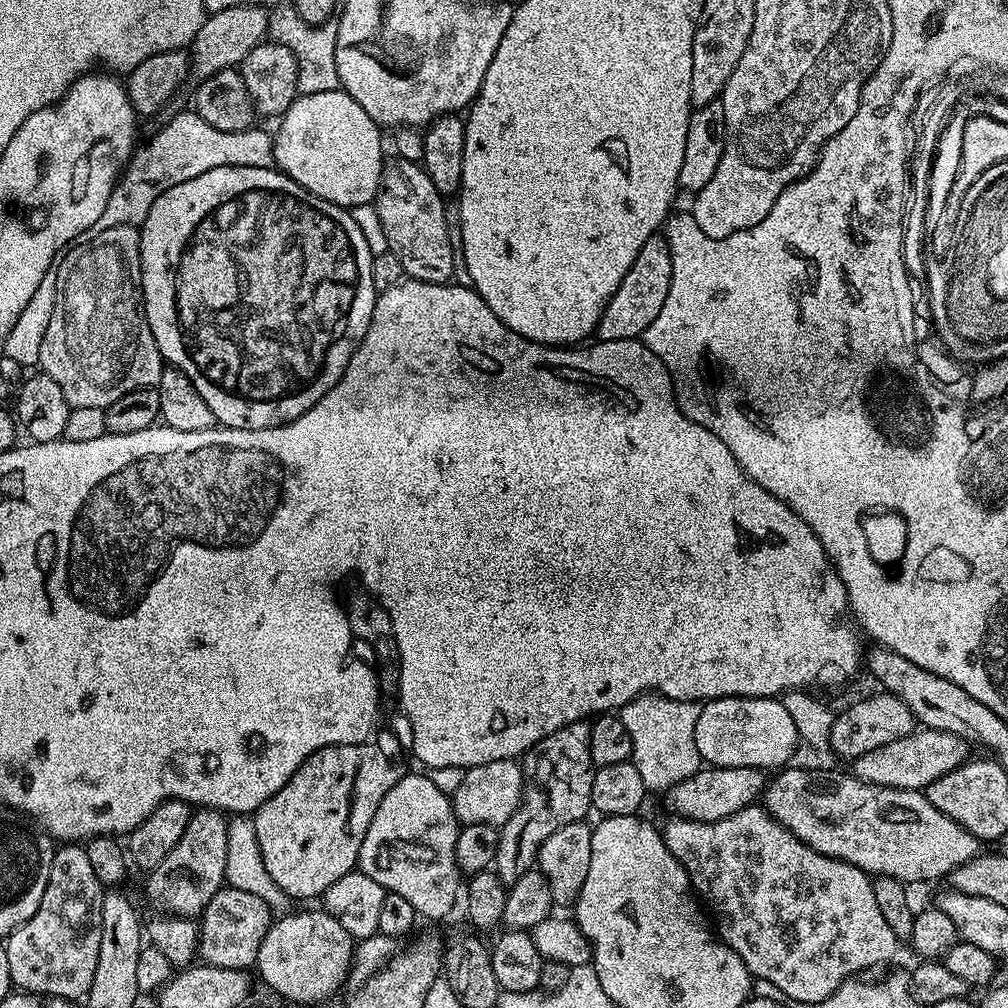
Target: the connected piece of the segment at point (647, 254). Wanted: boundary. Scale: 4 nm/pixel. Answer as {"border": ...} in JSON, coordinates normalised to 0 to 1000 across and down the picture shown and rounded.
{"border":[[[658,233],[647,234],[637,248],[633,248],[633,256],[629,256],[629,264],[621,268],[621,276],[609,288],[609,292],[599,305],[599,311],[591,321],[590,332],[595,337],[630,337],[638,334],[639,329],[653,315],[653,308],[657,308],[657,300],[661,300],[661,292],[665,292],[665,248]]]}

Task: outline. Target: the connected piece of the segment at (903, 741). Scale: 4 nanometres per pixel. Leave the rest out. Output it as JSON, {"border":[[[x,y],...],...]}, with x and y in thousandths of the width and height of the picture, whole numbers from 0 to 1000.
{"border":[[[914,721],[899,732],[891,732],[879,740],[871,740],[871,744],[863,744],[863,748],[855,748],[847,756],[847,769],[867,780],[917,784],[923,776],[935,772],[935,768],[942,768],[942,764],[961,753],[960,742],[961,735],[946,728]]]}

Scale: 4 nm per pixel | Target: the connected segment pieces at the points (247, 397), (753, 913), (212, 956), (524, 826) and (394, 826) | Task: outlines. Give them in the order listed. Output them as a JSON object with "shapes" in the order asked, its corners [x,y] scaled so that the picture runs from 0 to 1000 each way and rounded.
{"shapes":[[[[216,165],[216,169],[204,169],[204,173],[196,173],[196,177],[188,177],[188,181],[165,188],[165,192],[149,204],[149,212],[145,212],[143,221],[138,223],[143,311],[160,354],[188,375],[221,424],[260,427],[292,419],[292,415],[304,411],[304,407],[308,407],[308,403],[312,403],[312,399],[319,396],[339,375],[367,323],[375,293],[367,276],[370,252],[361,235],[358,219],[349,214],[352,213],[346,207],[308,192],[273,166]]],[[[757,800],[737,802],[724,812],[716,812],[712,815],[667,812],[663,818],[658,818],[657,828],[665,847],[669,847],[669,851],[673,851],[675,858],[683,865],[683,872],[687,875],[689,888],[697,894],[700,901],[700,896],[702,896],[701,904],[704,906],[704,913],[708,918],[710,928],[718,934],[720,938],[724,938],[724,942],[728,942],[728,946],[732,946],[732,950],[736,950],[736,954],[750,972],[768,974],[768,978],[772,978],[772,982],[776,982],[776,986],[783,993],[791,992],[798,998],[815,994],[826,988],[831,982],[831,978],[835,978],[840,972],[852,969],[855,966],[852,964],[857,964],[860,960],[869,960],[872,956],[879,955],[888,946],[891,934],[887,923],[883,923],[879,911],[875,911],[875,906],[871,903],[871,894],[867,891],[862,866],[855,864],[851,859],[817,849],[812,843],[800,839],[791,829],[784,827],[784,823],[780,823],[780,819],[773,817]]],[[[223,879],[208,891],[197,910],[198,942],[197,951],[208,959],[227,959],[228,962],[249,961],[256,950],[257,938],[272,914],[271,898],[265,897],[256,887],[244,887]]],[[[577,714],[563,718],[520,747],[520,787],[514,804],[510,804],[508,811],[495,822],[490,864],[501,879],[514,875],[518,867],[529,864],[538,835],[542,835],[550,823],[558,823],[558,819],[565,815],[579,813],[585,806],[589,765],[585,752],[586,723],[586,717]]],[[[398,769],[387,788],[379,792],[375,804],[371,804],[367,823],[363,823],[363,831],[359,831],[356,864],[361,865],[363,871],[371,871],[382,885],[399,887],[399,891],[404,891],[407,899],[411,899],[414,910],[437,913],[447,907],[458,885],[458,866],[452,860],[452,832],[456,822],[443,785],[440,787],[425,770]]]]}

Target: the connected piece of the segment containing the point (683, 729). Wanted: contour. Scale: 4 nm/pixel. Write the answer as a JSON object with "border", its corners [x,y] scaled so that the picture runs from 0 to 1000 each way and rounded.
{"border":[[[639,688],[613,704],[615,715],[625,729],[625,756],[636,769],[640,785],[662,785],[694,764],[696,755],[691,737],[688,736],[688,723],[696,702],[693,695],[665,693],[655,688]]]}

